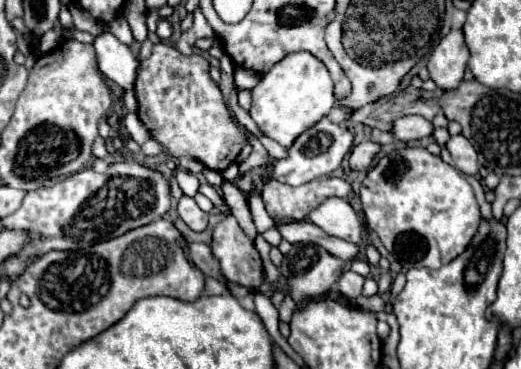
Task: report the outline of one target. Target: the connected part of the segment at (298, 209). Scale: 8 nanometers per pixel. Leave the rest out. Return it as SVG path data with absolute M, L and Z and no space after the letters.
M322 176L298 188L270 178L262 186L262 200L270 218L276 224L280 224L280 222L306 220L308 214L314 208L318 208L324 200L332 196L348 198L350 192L352 186L344 178L336 176Z

